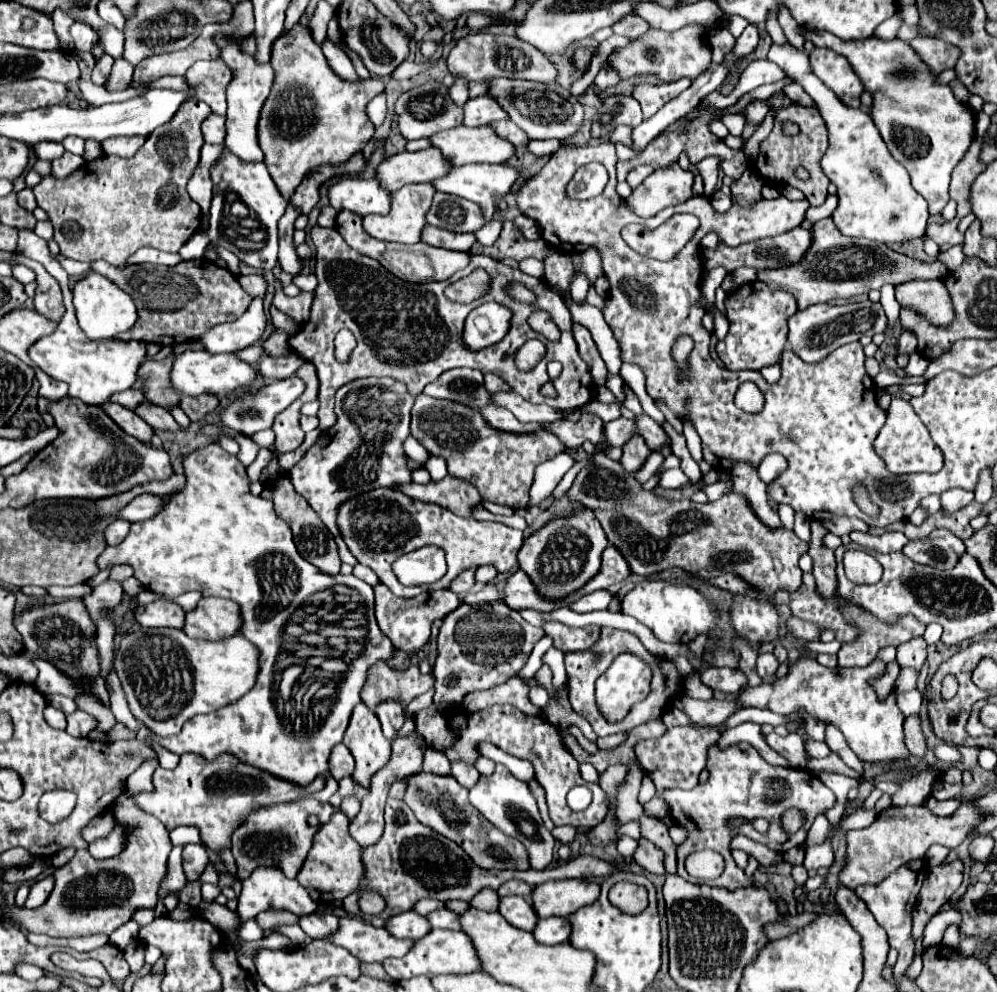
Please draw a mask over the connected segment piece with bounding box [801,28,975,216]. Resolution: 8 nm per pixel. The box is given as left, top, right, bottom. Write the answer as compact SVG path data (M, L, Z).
M801 30L803 38L815 42L815 46L833 48L847 56L849 64L865 64L865 90L873 92L873 122L893 158L907 168L915 190L929 202L929 216L937 216L949 202L951 172L973 140L973 112L955 100L949 86L935 84L935 76L917 58L913 48L897 38L883 42L871 36L857 42L843 42L829 32Z

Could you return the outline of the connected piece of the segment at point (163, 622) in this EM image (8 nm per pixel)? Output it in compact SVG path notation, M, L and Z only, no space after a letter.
M157 600L147 606L137 606L133 610L135 620L145 628L183 628L185 610L173 602Z

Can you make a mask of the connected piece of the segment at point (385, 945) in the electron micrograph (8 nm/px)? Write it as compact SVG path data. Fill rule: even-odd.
M341 916L337 934L323 938L337 946L347 948L361 962L383 962L391 956L403 956L409 952L413 940L397 940L385 928L375 928L369 922L353 916Z

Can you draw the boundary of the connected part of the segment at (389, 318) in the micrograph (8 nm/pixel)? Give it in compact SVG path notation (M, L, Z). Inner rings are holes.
M315 226L309 232L315 248L317 248L317 270L315 276L319 280L315 288L315 300L313 300L313 314L303 328L289 338L289 348L297 352L301 358L311 362L317 368L319 376L319 402L321 408L317 412L319 418L319 430L325 432L329 426L335 424L335 412L333 412L333 398L335 392L345 386L345 382L353 382L357 378L367 378L367 376L389 376L397 378L407 384L411 394L419 394L429 382L433 382L441 372L457 368L457 366L467 366L481 370L483 374L493 372L501 376L517 394L521 394L529 402L537 404L549 404L557 410L571 410L571 408L581 408L591 400L591 376L587 370L587 364L579 358L577 354L577 344L571 334L571 314L563 302L563 298L547 288L545 282L539 278L533 278L521 270L509 268L501 264L499 260L493 260L485 254L473 254L469 258L469 266L465 270L459 270L453 274L453 278L443 280L443 282L433 282L433 284L409 284L399 280L397 276L389 274L377 260L369 256L357 254L347 242L337 234L335 228L323 228ZM473 268L483 268L489 274L491 280L491 290L471 302L469 306L455 306L443 296L443 288L449 286L453 280L459 280L467 276ZM507 280L519 280L527 284L529 290L537 294L537 304L545 302L541 308L553 318L557 328L561 330L561 338L557 342L547 340L539 332L533 332L529 326L527 318L531 316L533 308L513 302L507 298L501 290L503 282ZM339 286L339 294L337 288ZM483 302L497 302L501 306L507 306L513 316L511 316L511 328L507 336L479 352L469 352L461 344L461 332L463 332L463 322L465 316L475 308L481 306ZM339 330L351 330L357 340L357 348L351 352L351 362L349 364L333 364L333 340ZM537 338L547 346L547 354L531 372L519 372L513 364L513 352L525 342ZM557 360L563 364L561 376L553 382L557 396L555 398L545 398L539 390L545 382L549 382L547 376L547 362Z

